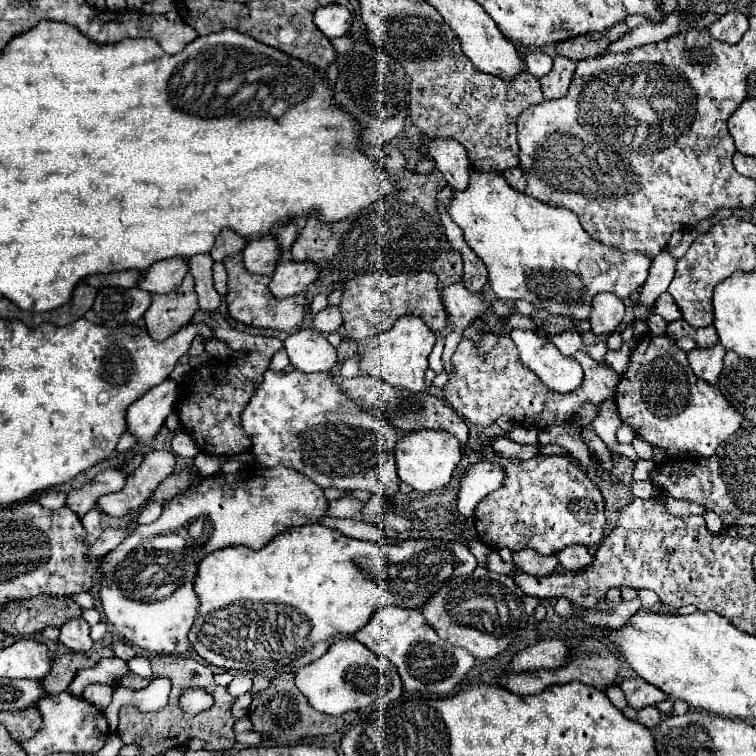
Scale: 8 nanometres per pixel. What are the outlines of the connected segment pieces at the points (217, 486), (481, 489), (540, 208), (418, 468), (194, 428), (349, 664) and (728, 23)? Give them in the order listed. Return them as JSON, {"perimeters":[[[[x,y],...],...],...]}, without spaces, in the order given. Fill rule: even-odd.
{"perimeters":[[[[250,464],[236,474],[214,474],[210,478],[204,478],[200,486],[190,490],[190,494],[182,492],[174,500],[170,500],[156,522],[138,526],[122,542],[122,546],[114,550],[118,552],[118,556],[122,552],[122,560],[112,570],[114,580],[102,586],[98,592],[102,612],[106,620],[116,628],[116,632],[134,646],[152,654],[184,654],[186,650],[190,650],[188,630],[200,604],[192,584],[198,562],[206,554],[226,546],[248,546],[252,550],[258,550],[278,534],[304,524],[318,524],[324,516],[328,516],[328,500],[324,498],[322,488],[304,474],[298,474],[296,470],[284,466],[268,468],[262,464]]],[[[480,460],[472,464],[466,474],[460,478],[460,494],[456,502],[456,510],[468,518],[474,514],[474,506],[490,492],[498,490],[504,480],[504,468],[492,462]]],[[[470,168],[468,188],[452,194],[446,212],[462,228],[464,240],[472,248],[472,252],[486,264],[490,274],[490,286],[500,300],[528,300],[536,308],[544,308],[550,314],[564,314],[586,320],[590,316],[594,294],[612,292],[620,298],[628,298],[636,288],[646,282],[652,266],[650,254],[628,254],[594,242],[580,226],[574,212],[566,208],[554,208],[514,190],[502,174],[482,174],[482,170]]],[[[416,430],[414,434],[404,434],[400,438],[400,442],[394,448],[394,456],[398,478],[410,484],[414,490],[430,494],[448,486],[452,472],[462,458],[462,448],[458,444],[458,438],[445,430]]],[[[198,310],[192,322],[194,324],[208,324],[214,330],[214,336],[218,340],[228,342],[234,350],[246,350],[248,356],[234,358],[230,366],[222,366],[218,362],[218,366],[210,364],[210,366],[196,370],[192,374],[192,380],[190,380],[186,392],[182,394],[180,404],[178,404],[180,424],[184,426],[184,432],[194,436],[194,442],[202,454],[214,454],[214,456],[228,458],[234,454],[248,452],[252,446],[252,440],[242,430],[240,414],[246,408],[246,404],[250,402],[256,386],[262,384],[262,376],[268,368],[268,362],[282,348],[283,341],[279,338],[252,336],[246,332],[238,332],[216,312]]],[[[354,638],[334,642],[324,656],[302,666],[294,674],[294,684],[318,712],[340,716],[348,710],[360,710],[386,694],[386,700],[396,700],[402,694],[402,682],[392,662],[376,656],[370,648]]],[[[730,12],[710,24],[708,32],[714,40],[738,44],[748,30],[748,18],[742,12]]]]}

